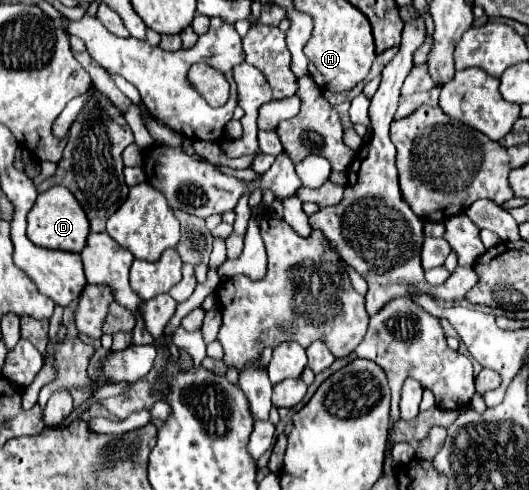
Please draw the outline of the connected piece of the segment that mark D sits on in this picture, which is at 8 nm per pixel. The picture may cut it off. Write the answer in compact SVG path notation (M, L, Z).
M53 186L47 192L37 196L35 206L27 214L27 238L41 248L53 248L53 250L67 250L67 252L81 252L87 244L89 234L89 220L75 200L75 196L61 186Z

